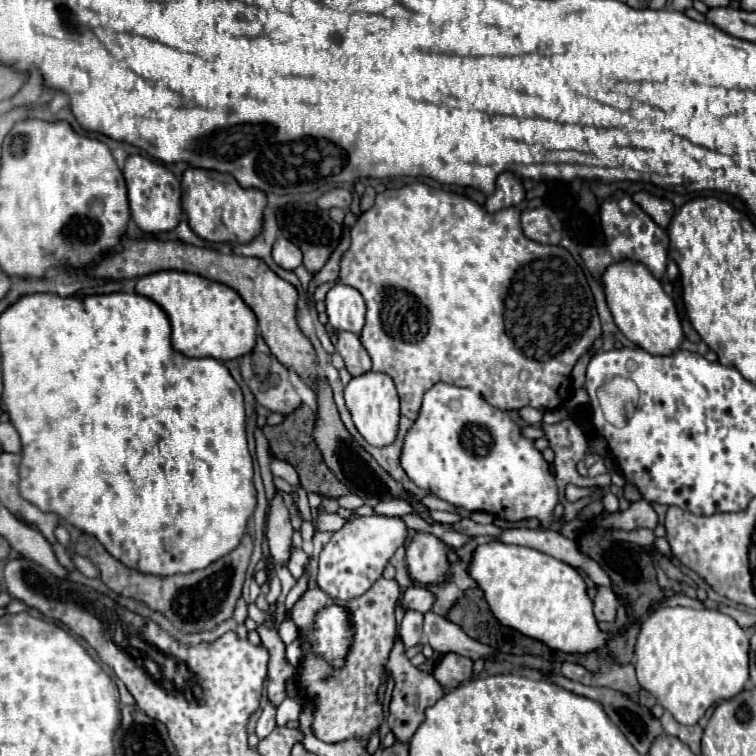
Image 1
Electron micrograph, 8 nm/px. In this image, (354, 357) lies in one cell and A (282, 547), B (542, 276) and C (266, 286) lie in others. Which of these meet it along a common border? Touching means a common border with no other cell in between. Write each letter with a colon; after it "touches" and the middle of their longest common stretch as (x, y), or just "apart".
A: apart
B: touches (366, 351)
C: apart

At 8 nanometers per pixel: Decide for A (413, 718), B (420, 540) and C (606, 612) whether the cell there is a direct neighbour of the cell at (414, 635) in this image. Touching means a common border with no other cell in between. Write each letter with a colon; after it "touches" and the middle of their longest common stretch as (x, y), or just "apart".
A: touches (402, 642)
B: apart
C: apart

